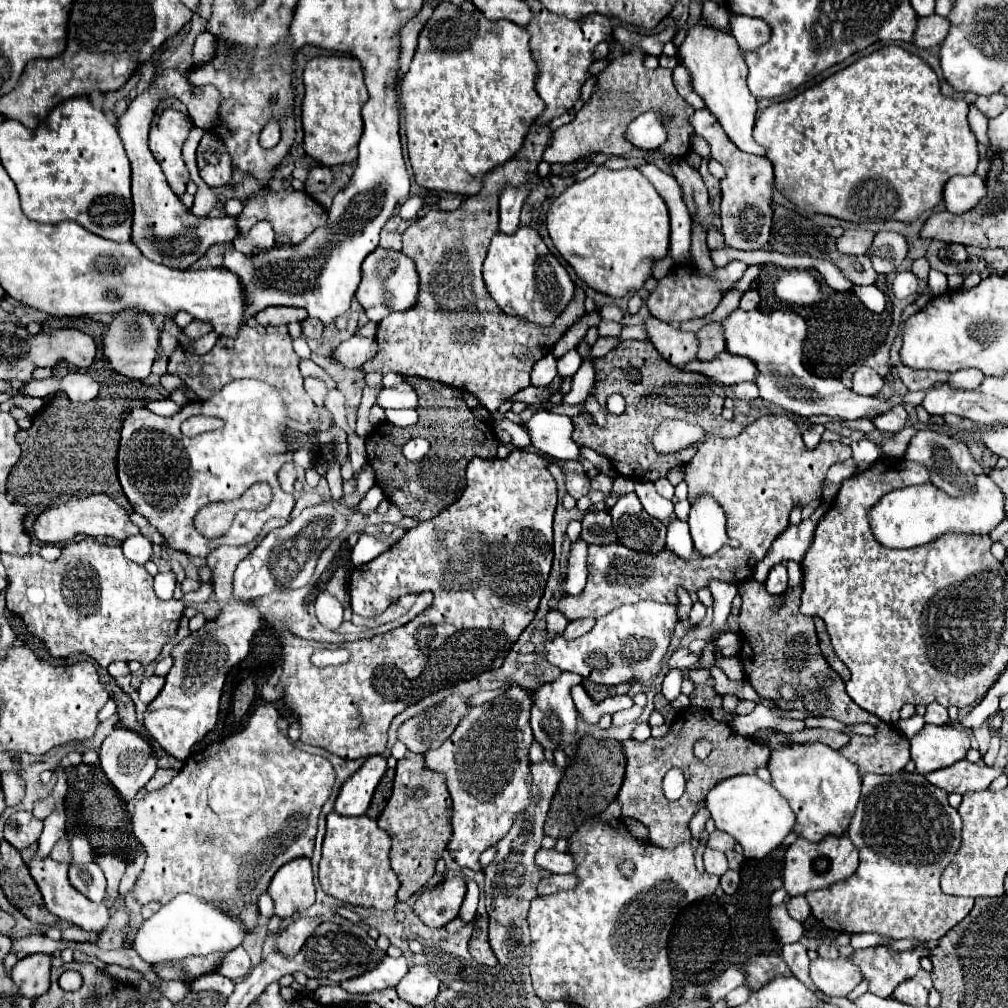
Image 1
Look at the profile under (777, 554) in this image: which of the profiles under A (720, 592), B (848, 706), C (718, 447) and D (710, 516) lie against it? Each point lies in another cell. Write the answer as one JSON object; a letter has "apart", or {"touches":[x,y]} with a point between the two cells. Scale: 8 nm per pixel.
{"A":"apart","B":{"touches":[758,580]},"C":{"touches":[767,551]},"D":"apart"}

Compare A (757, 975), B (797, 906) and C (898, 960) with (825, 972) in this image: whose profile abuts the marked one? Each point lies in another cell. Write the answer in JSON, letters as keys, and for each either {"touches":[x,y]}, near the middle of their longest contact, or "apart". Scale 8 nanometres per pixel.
{"A":"apart","B":"apart","C":{"touches":[858,968]}}

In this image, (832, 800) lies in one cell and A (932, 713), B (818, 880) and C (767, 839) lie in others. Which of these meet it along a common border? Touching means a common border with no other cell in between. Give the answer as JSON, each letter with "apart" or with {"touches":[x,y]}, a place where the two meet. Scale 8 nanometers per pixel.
{"A":"apart","B":{"touches":[821,839]},"C":{"touches":[787,803]}}

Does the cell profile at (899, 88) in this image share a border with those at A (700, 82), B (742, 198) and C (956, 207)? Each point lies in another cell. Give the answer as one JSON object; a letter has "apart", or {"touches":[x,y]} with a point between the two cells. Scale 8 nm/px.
{"A":{"touches":[755,140]},"B":{"touches":[772,170]},"C":{"touches":[951,177]}}

